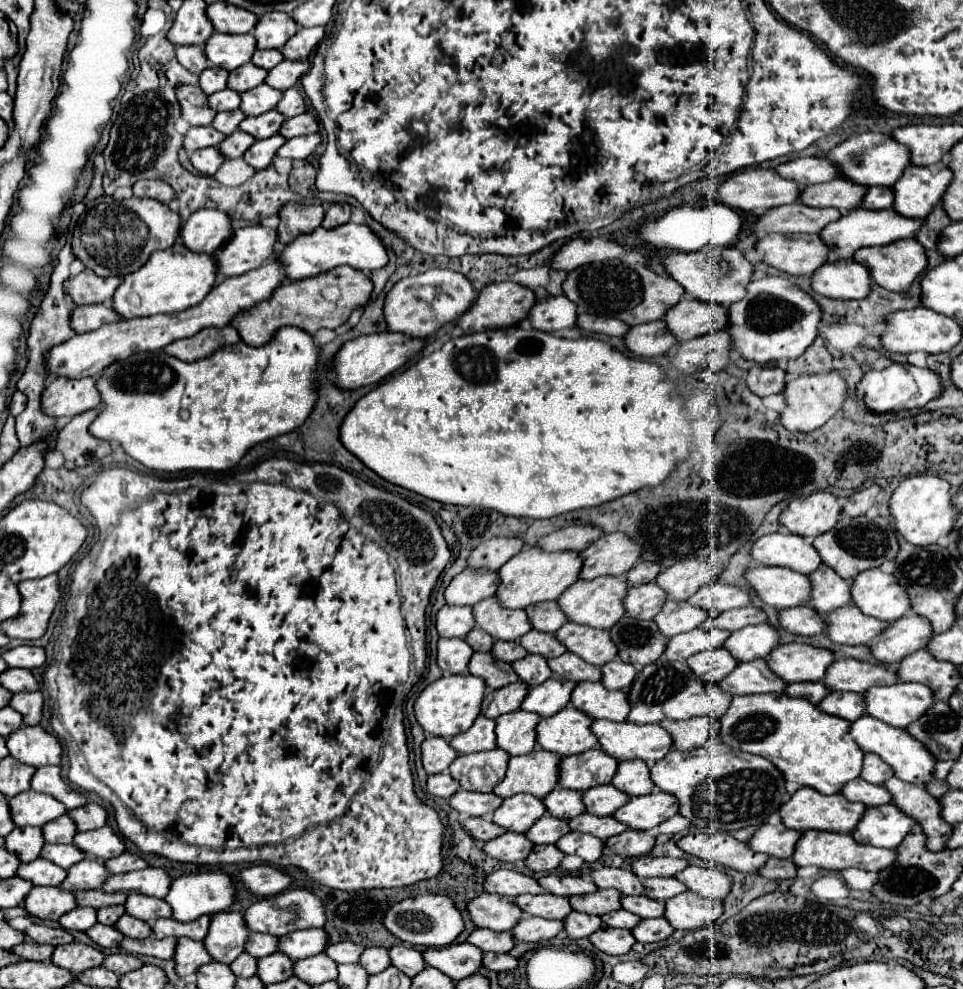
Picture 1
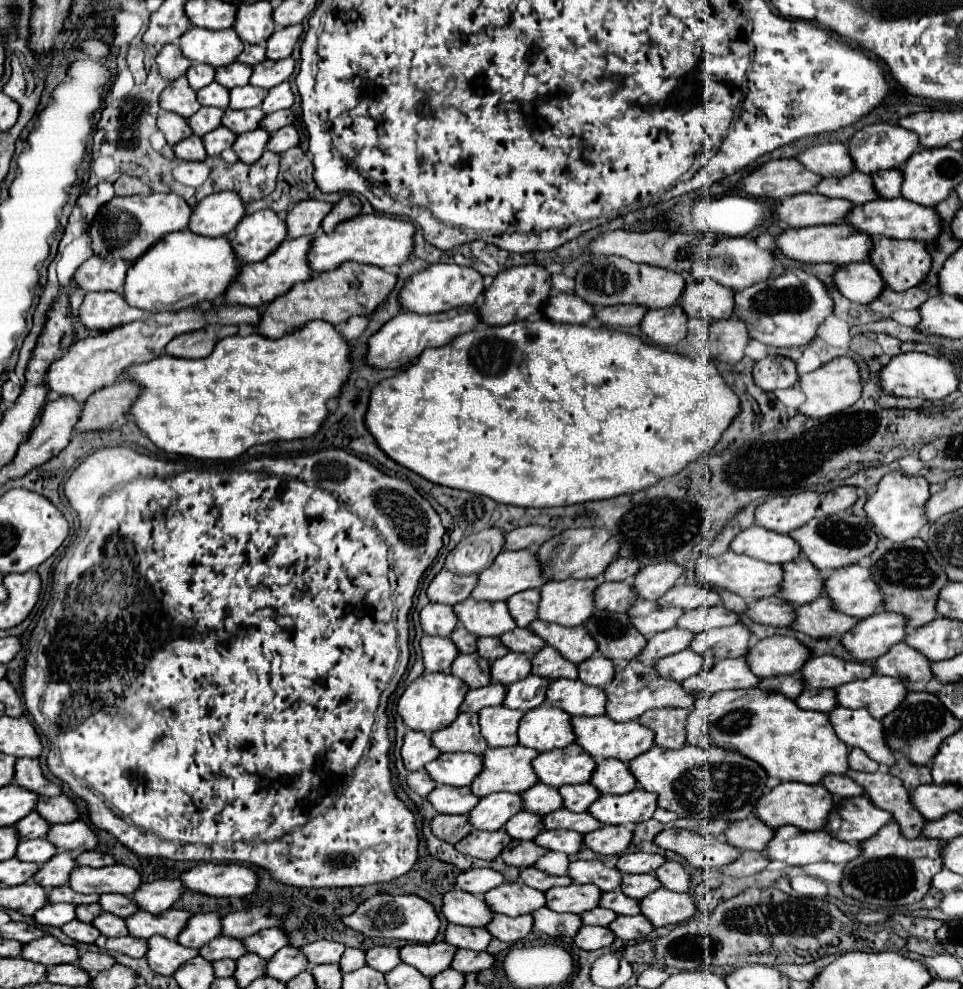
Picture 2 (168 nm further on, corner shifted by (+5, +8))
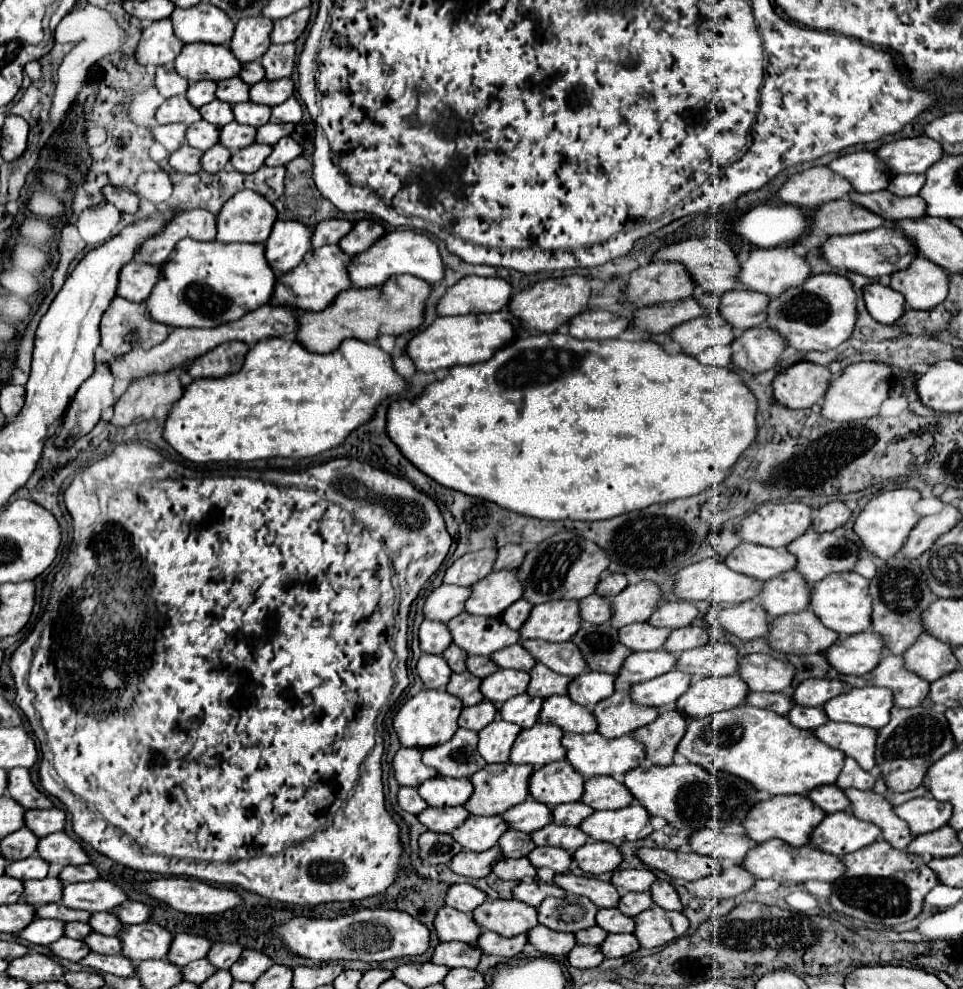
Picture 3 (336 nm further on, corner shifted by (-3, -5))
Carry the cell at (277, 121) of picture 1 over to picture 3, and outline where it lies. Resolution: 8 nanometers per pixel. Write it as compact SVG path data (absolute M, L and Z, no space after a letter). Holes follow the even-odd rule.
M231 121L227 123L223 129L221 129L221 137L219 137L219 143L223 147L227 147L231 153L239 151L239 149L245 149L249 147L251 143L255 143L255 127L249 127L249 125L239 125L237 121Z

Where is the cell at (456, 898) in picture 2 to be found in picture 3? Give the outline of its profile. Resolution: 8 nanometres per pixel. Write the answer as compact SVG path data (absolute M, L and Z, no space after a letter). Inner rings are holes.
M441 907L435 917L435 929L441 941L463 941L469 945L477 945L477 935L481 935L481 927L473 923L469 913L457 911L453 907Z

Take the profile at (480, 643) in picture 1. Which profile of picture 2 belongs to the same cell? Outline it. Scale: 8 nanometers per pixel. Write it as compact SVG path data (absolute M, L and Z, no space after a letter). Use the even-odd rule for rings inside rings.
M459 626L459 628L455 628L453 632L451 632L451 636L449 636L451 640L453 640L453 644L459 648L459 652L475 652L477 650L477 646L475 646L475 636L471 634L471 632L467 632L463 626Z

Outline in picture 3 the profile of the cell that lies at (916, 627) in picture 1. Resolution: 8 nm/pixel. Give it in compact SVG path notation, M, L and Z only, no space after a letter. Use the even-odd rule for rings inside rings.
M865 631L841 637L825 651L825 657L843 675L865 675L881 661L883 647L885 643L881 643L881 635L875 631Z

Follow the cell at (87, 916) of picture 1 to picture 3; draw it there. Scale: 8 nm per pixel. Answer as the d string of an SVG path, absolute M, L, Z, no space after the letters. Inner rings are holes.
M35 919L29 927L25 927L19 933L19 937L35 945L51 945L59 937L63 937L63 925L65 923L57 919Z

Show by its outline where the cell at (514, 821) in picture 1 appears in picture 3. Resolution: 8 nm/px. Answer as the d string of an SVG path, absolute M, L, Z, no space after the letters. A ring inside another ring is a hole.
M471 815L451 835L465 849L471 849L471 851L487 851L489 847L497 845L497 841L505 833L505 829L509 829L509 827L501 819L501 815L493 815L493 817L475 817L475 815Z

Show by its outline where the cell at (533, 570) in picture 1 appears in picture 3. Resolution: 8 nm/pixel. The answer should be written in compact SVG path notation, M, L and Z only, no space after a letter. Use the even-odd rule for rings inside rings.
M515 569L495 571L475 583L471 589L473 593L465 603L465 611L483 617L497 617L523 597L523 587Z

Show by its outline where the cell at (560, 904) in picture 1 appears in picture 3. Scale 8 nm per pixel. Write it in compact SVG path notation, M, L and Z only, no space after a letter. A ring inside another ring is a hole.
M517 899L485 901L471 915L483 929L501 933L505 937L527 933L537 925L537 909Z

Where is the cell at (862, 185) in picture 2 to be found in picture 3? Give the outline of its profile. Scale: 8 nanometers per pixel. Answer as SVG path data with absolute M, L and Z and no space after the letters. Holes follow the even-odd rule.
M875 191L875 193L849 193L849 199L875 215L883 217L889 223L895 223L899 219L915 219L925 215L925 201L921 201L919 195L915 197L897 197L889 191Z

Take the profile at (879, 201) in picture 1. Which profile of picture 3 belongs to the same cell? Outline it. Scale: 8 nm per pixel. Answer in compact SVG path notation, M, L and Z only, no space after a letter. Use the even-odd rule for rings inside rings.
M895 175L891 177L887 189L897 197L909 197L909 195L917 195L923 183L925 183L925 175ZM899 193L907 193L907 195L899 195Z

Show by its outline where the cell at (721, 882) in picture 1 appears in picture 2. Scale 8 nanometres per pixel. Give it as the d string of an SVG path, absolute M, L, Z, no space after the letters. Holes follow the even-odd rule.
M665 862L655 870L655 878L671 892L689 892L689 874L679 862Z

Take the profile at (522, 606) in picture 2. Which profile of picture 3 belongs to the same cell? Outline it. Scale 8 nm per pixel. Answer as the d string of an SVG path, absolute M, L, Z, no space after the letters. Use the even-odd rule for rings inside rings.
M519 599L517 603L513 603L511 607L505 609L503 619L505 619L505 623L507 623L511 629L517 629L517 631L519 631L521 623L525 623L525 619L529 617L529 611L531 611L531 609L533 609L533 605L531 605L529 601Z

